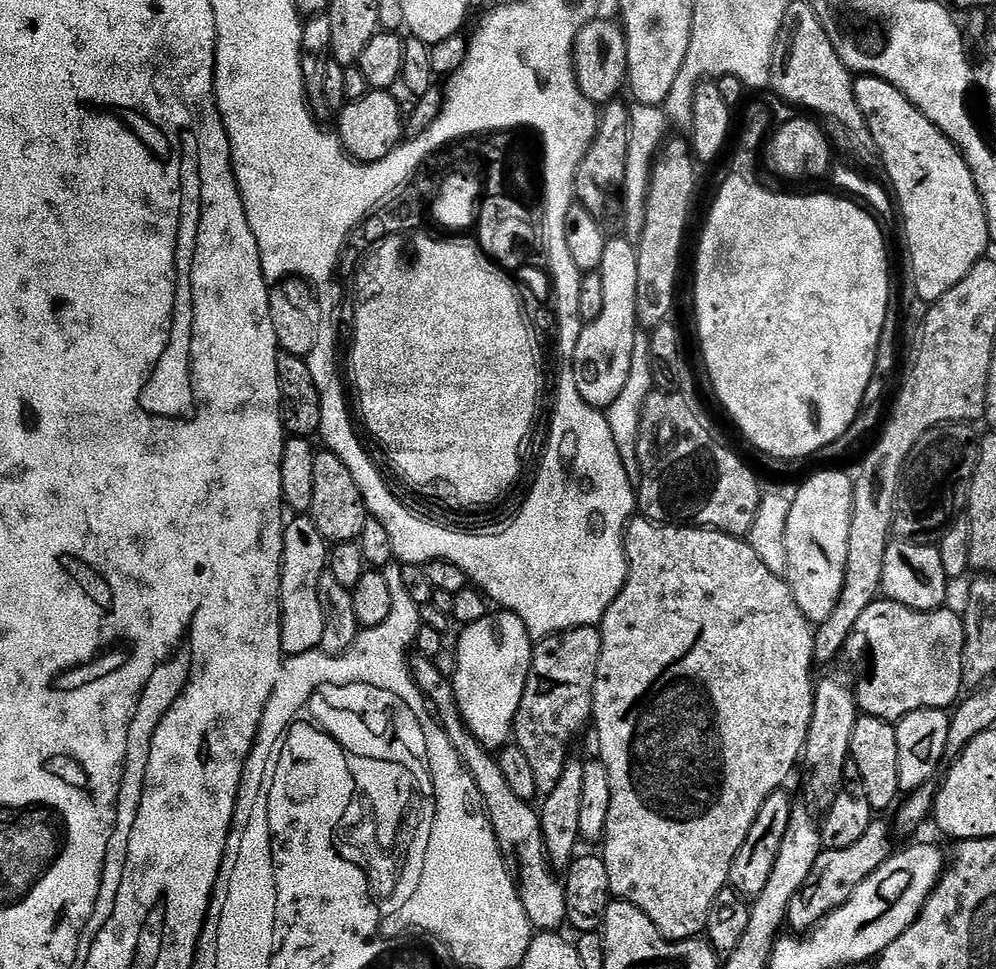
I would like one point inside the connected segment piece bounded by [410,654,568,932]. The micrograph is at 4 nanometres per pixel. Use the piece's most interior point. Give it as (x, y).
(516, 824)

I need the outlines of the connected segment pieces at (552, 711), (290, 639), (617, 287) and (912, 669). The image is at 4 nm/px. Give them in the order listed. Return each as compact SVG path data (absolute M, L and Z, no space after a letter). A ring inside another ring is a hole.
M593 626L590 628L572 628L568 632L558 632L554 636L545 636L532 649L532 665L530 666L530 674L526 678L526 690L522 694L522 702L520 709L516 715L516 726L514 729L514 743L522 750L522 754L526 754L526 758L530 761L530 767L534 770L534 778L538 781L541 793L548 793L554 790L554 786L558 786L558 782L564 773L564 767L568 765L570 753L568 747L572 744L572 739L576 736L576 731L579 728L589 727L592 720L592 695L594 694L594 686L596 685L596 671L598 670L598 662L602 654L602 638L600 637L599 627Z
M300 514L292 519L289 519L284 526L284 562L280 565L280 641L285 657L301 656L319 649L322 642L324 615L322 602L318 598L318 586L330 564L330 545L322 538L311 515Z
M627 238L609 239L598 269L600 276L600 313L580 329L570 367L578 394L591 408L607 410L626 385L633 357L636 323L636 291L638 290L638 258L636 244Z
M877 598L873 604L866 606L866 610L862 610L862 614L858 618L858 622L854 626L854 630L848 636L848 641L844 643L843 659L848 659L848 664L852 667L852 672L856 676L860 676L860 681L854 685L854 693L856 705L859 711L866 716L877 716L883 720L891 720L899 722L903 716L910 714L914 710L922 710L923 708L942 708L951 709L953 705L961 699L962 689L964 688L962 678L962 650L964 649L964 618L959 611L951 612L951 607L936 608L933 612L919 612L913 608L902 606L898 602L887 598Z

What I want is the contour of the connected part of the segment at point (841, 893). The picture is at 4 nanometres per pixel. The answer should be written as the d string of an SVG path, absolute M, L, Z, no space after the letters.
M884 818L873 819L870 830L854 842L854 846L846 846L846 850L824 850L820 857L814 862L814 870L810 870L810 878L802 882L802 887L794 898L790 898L788 907L787 927L793 933L804 934L821 924L824 919L834 910L838 910L892 856L894 845L892 845L892 828L884 821Z

